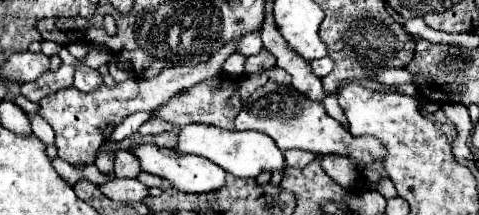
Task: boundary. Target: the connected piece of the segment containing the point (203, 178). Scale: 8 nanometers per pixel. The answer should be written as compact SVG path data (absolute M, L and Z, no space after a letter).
M144 144L134 148L134 154L142 160L142 170L156 174L160 178L166 178L174 188L180 192L190 192L190 194L202 194L202 192L216 192L226 184L226 172L218 168L214 162L202 158L202 156L192 156L192 154L178 154L170 148L158 148L152 144Z

